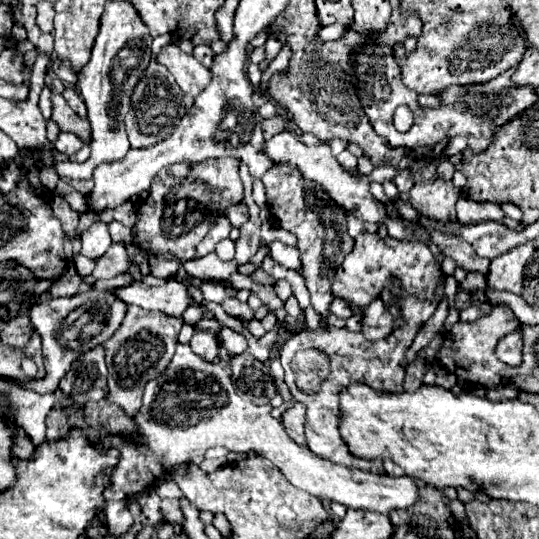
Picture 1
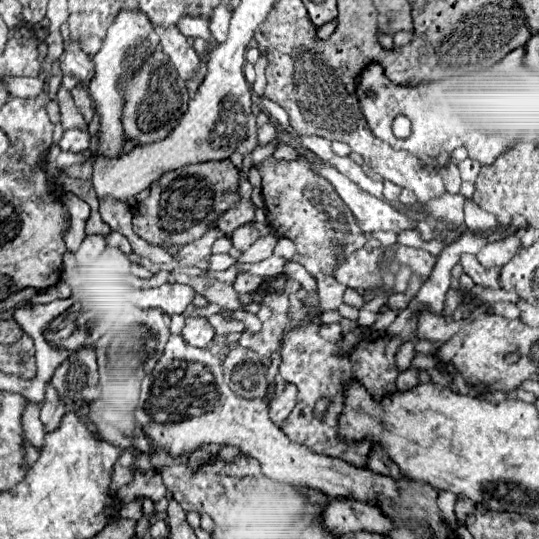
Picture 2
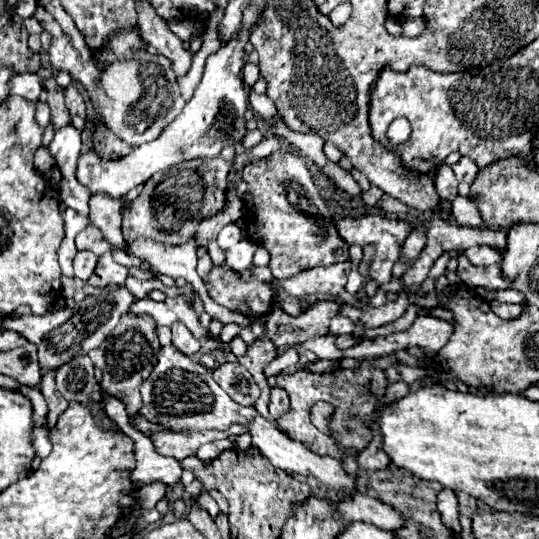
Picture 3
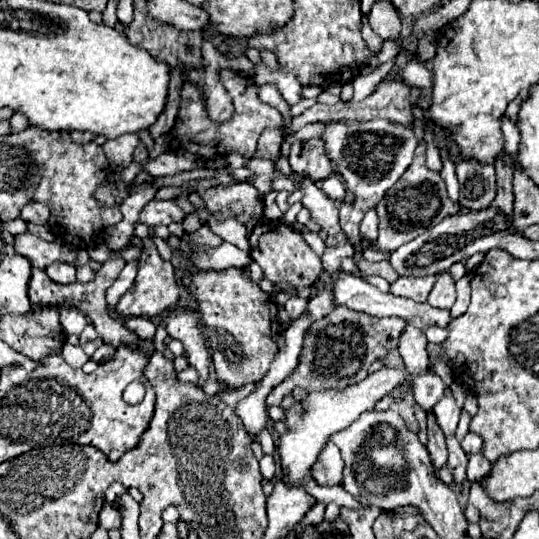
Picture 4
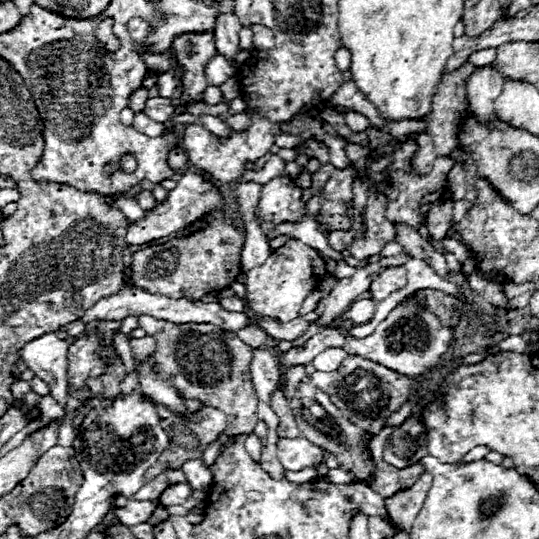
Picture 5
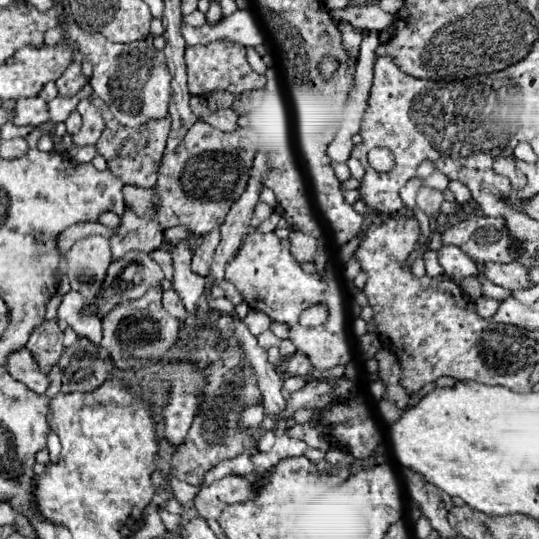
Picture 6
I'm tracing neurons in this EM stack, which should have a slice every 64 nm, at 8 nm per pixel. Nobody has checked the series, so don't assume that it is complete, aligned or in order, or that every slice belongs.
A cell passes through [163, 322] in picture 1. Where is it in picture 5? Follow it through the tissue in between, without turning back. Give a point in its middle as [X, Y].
[366, 391]

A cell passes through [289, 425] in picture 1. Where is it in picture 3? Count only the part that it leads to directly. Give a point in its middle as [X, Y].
[279, 398]

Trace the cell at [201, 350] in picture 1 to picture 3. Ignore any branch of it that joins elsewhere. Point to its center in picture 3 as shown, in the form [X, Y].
[187, 344]

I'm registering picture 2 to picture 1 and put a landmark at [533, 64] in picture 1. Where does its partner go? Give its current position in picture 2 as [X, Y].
[532, 55]

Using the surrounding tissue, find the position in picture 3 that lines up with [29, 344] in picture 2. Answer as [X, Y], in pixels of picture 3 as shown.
[32, 351]

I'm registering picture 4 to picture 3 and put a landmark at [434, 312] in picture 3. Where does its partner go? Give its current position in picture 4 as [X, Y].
[102, 217]

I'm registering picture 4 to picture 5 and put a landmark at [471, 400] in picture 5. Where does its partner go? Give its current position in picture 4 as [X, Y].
[454, 110]

